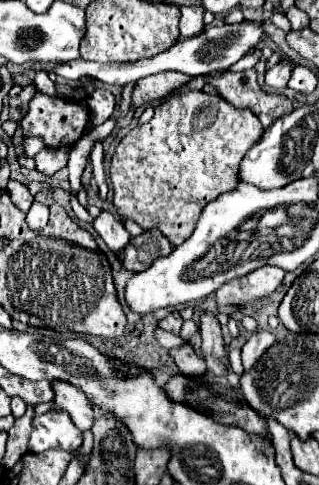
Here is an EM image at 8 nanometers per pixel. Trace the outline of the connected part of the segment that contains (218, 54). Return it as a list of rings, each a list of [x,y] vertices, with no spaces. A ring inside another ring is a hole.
[[[242,21],[238,25],[206,27],[200,35],[182,39],[174,47],[170,47],[168,51],[162,51],[160,55],[150,57],[150,59],[140,59],[140,61],[134,61],[134,63],[112,63],[112,65],[98,65],[94,61],[78,59],[78,61],[70,61],[70,63],[56,67],[54,73],[60,75],[60,77],[66,77],[66,79],[72,79],[72,81],[80,81],[82,77],[90,75],[90,77],[100,79],[102,83],[120,85],[120,87],[124,87],[128,83],[136,83],[142,77],[162,73],[162,71],[170,71],[170,69],[180,71],[180,73],[190,75],[190,77],[196,77],[196,75],[206,75],[210,71],[226,69],[226,67],[234,65],[240,57],[244,57],[262,39],[262,35],[264,35],[264,27],[260,23],[252,23],[252,21]]]

